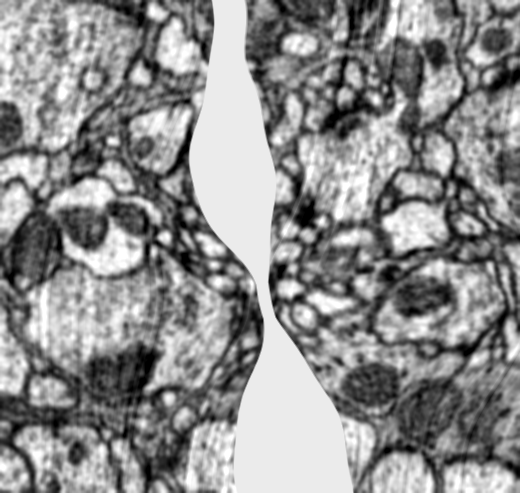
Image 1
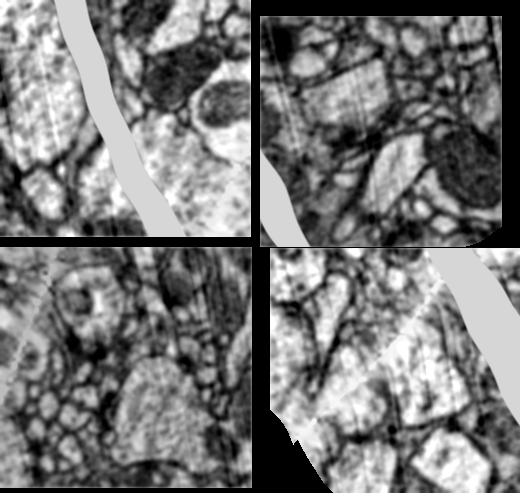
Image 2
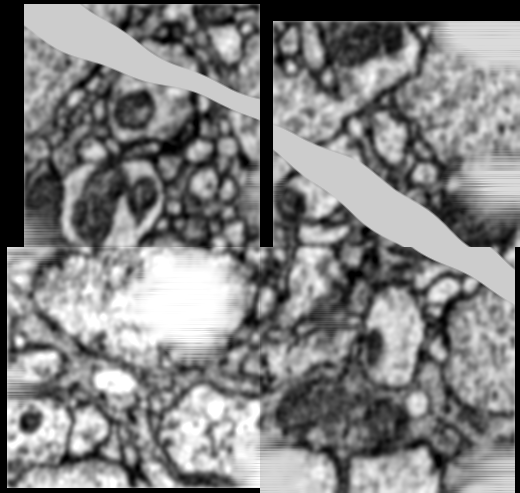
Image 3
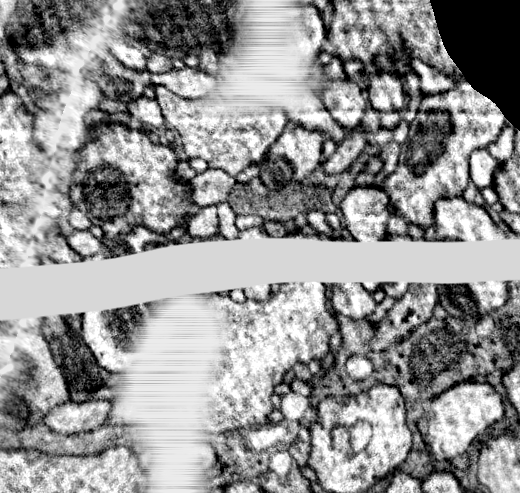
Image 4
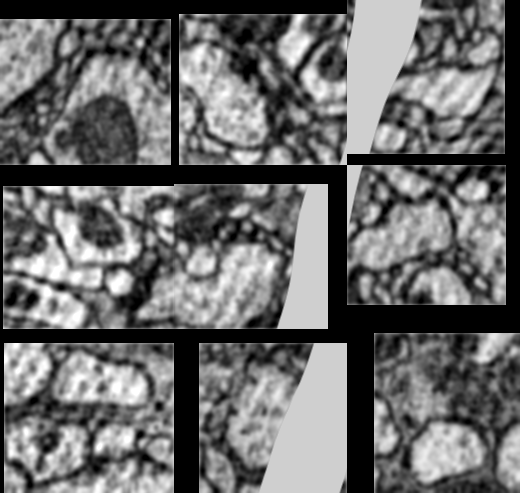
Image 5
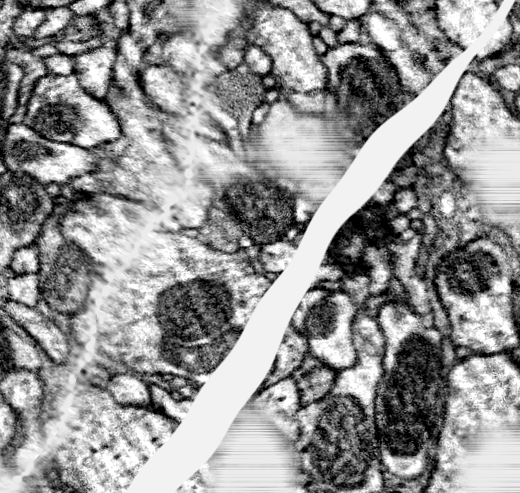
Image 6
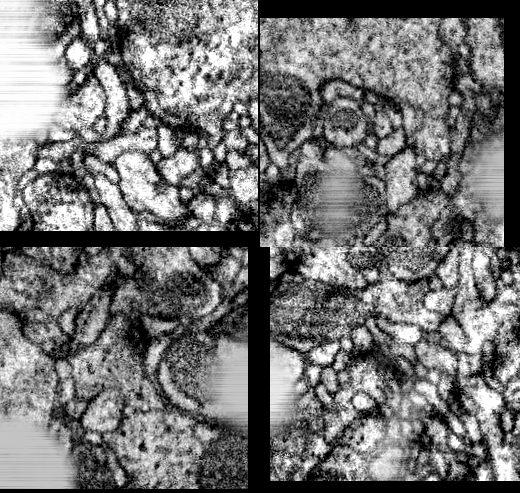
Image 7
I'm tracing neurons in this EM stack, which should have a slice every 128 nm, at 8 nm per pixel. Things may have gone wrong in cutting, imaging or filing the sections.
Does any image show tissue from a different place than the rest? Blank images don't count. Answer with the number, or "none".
7

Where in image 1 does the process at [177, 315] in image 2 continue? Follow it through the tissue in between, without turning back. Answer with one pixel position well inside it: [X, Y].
[176, 53]

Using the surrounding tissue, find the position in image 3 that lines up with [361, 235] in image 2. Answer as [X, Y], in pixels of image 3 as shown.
[420, 356]

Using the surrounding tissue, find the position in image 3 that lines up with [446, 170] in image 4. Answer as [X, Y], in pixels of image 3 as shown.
[407, 275]

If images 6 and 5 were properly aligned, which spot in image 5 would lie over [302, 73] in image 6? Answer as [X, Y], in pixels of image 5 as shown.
[360, 261]

